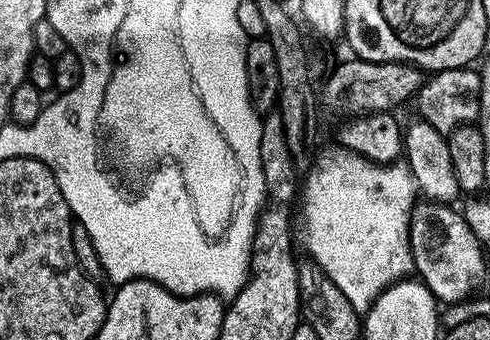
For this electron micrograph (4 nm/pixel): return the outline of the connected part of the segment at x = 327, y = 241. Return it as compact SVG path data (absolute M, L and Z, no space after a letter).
M343 150L342 155L334 155L324 162L322 160L307 174L305 178L302 194L304 193L304 215L306 217L306 241L308 243L307 254L312 257L319 268L323 270L329 279L336 279L334 285L344 293L344 297L350 299L352 309L359 313L369 311L376 297L380 292L386 290L392 283L399 282L414 271L414 258L410 252L410 210L418 197L418 190L411 177L408 167L400 163L391 165L373 164L360 155L356 155L350 150Z

